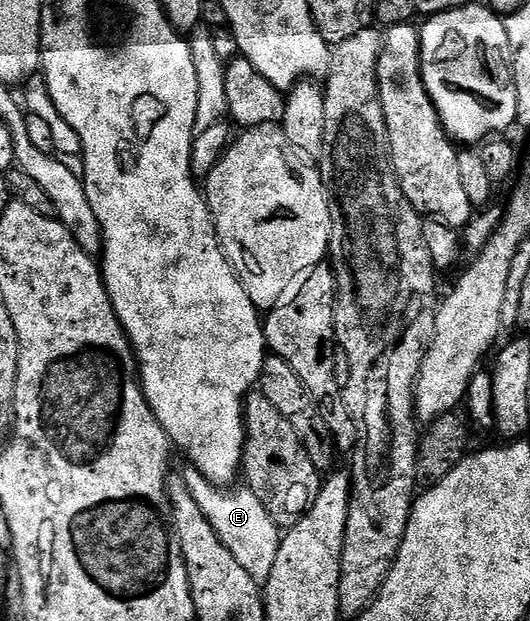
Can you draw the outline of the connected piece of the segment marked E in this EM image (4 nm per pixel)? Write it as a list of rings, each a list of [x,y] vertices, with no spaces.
[[[188,469],[182,475],[184,483],[190,489],[194,501],[198,503],[198,509],[208,518],[214,533],[218,535],[222,545],[234,555],[238,565],[250,573],[257,583],[263,585],[270,577],[270,571],[274,569],[274,557],[278,557],[278,549],[282,538],[277,520],[270,513],[266,513],[266,505],[254,497],[254,493],[247,489],[225,489],[215,487],[206,477],[202,477],[199,471]]]

